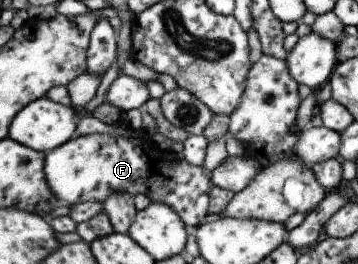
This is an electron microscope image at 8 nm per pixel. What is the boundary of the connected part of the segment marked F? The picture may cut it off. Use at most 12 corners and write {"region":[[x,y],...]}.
{"region":[[91,133],[44,154],[64,205],[115,192],[168,205],[193,231],[213,187],[143,139]]}

